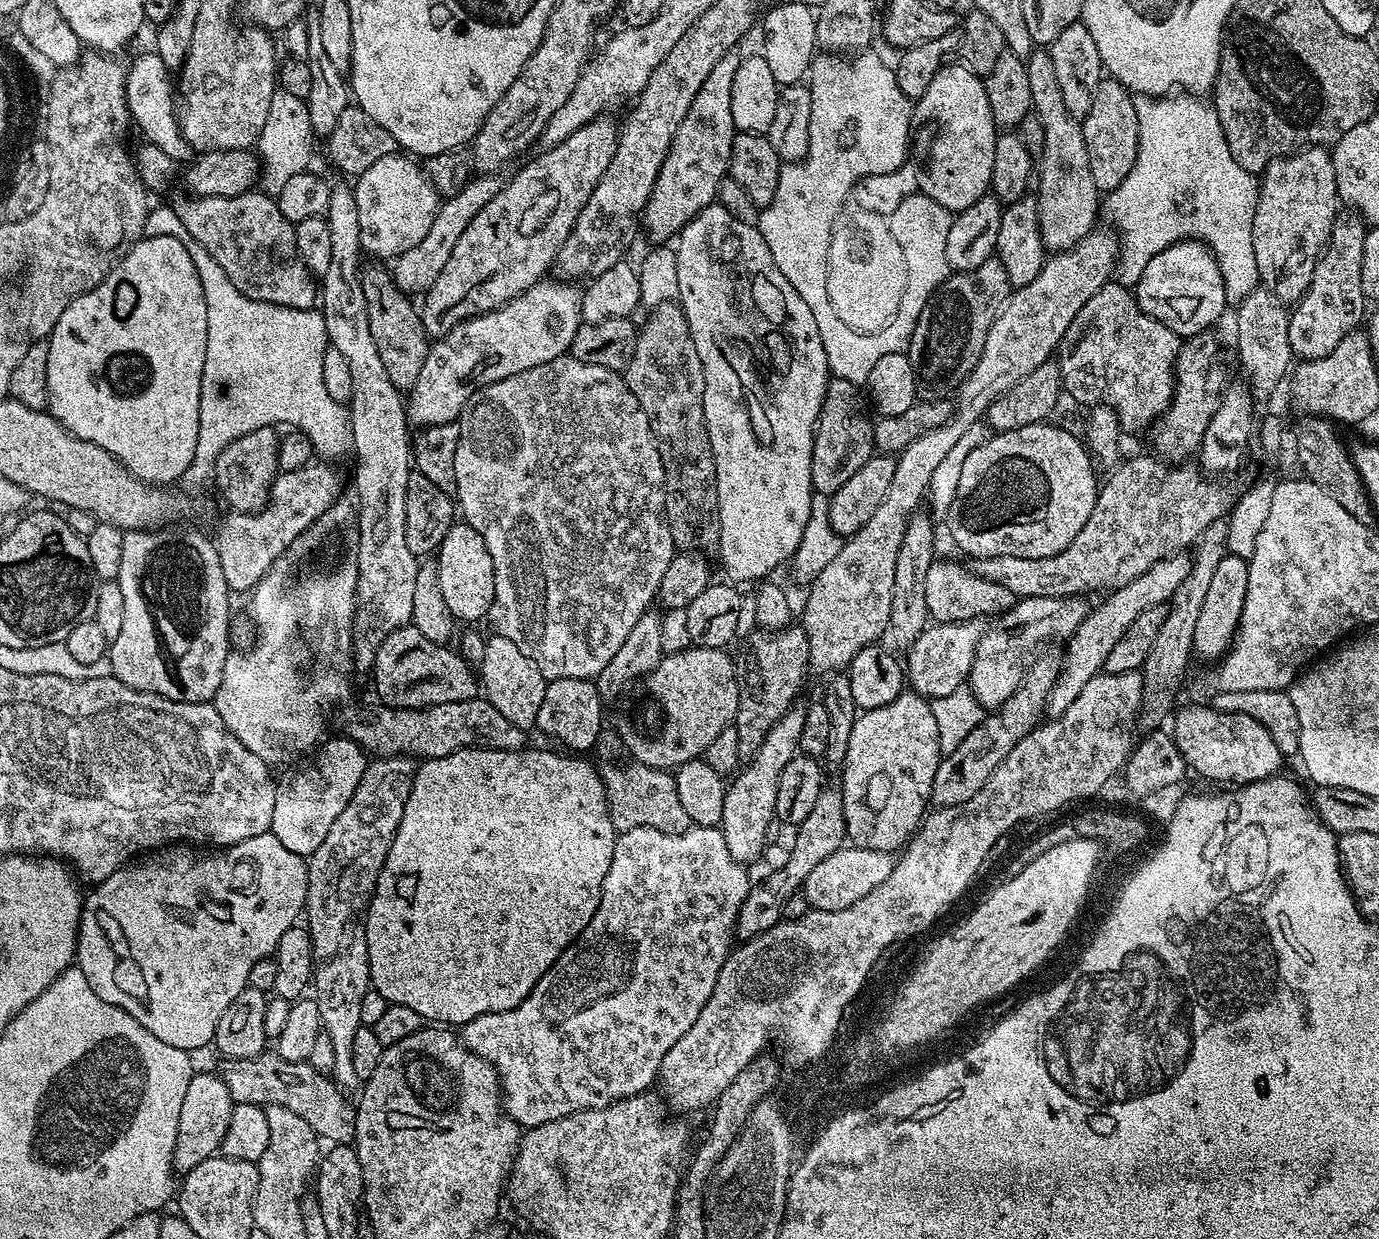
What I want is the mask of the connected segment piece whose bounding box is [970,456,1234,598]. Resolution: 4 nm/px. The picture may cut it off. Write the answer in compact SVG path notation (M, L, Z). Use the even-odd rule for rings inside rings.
M1152 456L1126 460L1117 463L1111 469L1112 477L1099 485L1086 526L1078 530L1066 550L1050 558L982 556L971 561L972 571L990 578L990 582L1000 582L1018 598L1062 598L1084 591L1103 593L1134 582L1154 562L1177 555L1183 544L1193 545L1202 530L1221 519L1234 503L1234 492L1220 484L1224 482L1219 479L1209 478L1199 467L1180 464L1171 468Z

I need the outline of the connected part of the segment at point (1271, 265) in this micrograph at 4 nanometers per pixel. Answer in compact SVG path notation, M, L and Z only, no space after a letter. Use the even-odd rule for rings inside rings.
M1327 147L1303 148L1290 156L1283 156L1270 162L1262 173L1258 184L1252 241L1254 259L1258 261L1260 284L1285 302L1295 302L1306 294L1314 278L1314 266L1320 260L1338 215L1336 175L1332 165L1332 153Z

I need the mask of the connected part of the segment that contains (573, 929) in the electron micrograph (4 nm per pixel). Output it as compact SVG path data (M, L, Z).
M525 746L519 752L497 748L463 748L442 758L424 760L417 767L410 798L406 798L402 822L380 871L375 897L366 909L368 921L362 924L370 954L371 987L382 994L389 1004L410 1006L421 1021L435 1022L440 1026L463 1026L482 1014L517 1008L534 990L534 986L538 986L542 974L546 974L546 970L550 970L550 966L554 966L560 955L579 938L582 930L586 930L604 893L618 833L608 817L604 777L598 768L596 772L595 766L584 760L588 758L560 752L547 752L544 748L531 746Z

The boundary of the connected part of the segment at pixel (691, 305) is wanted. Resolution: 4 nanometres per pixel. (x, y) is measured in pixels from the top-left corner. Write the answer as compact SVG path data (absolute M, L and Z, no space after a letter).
M714 202L710 206L706 206L702 209L700 213L698 213L698 215L680 231L675 249L676 257L678 258L678 286L680 287L678 303L680 307L684 309L684 313L688 319L690 334L694 338L694 347L698 350L698 358L702 358L702 370L704 371L704 413L706 414L706 430L710 434L710 446L712 447L712 453L714 454L717 472L718 522L720 523L721 530L720 543L718 545L720 564L728 571L729 577L727 576L727 579L729 581L740 582L736 580L756 580L755 582L760 582L765 578L771 577L768 575L770 575L779 564L787 565L789 561L791 561L792 555L798 550L798 544L802 542L802 532L806 530L806 522L810 522L810 506L812 505L812 498L814 495L812 475L810 474L812 451L814 450L814 438L816 437L816 423L820 420L820 411L824 405L828 381L830 379L830 371L826 360L826 349L822 346L822 337L818 335L818 325L814 322L814 314L810 314L810 306L806 306L806 302L802 302L802 297L798 295L798 290L794 290L794 286L790 286L790 282L786 282L786 274L782 274L782 270L778 270L778 266L770 254L770 246L766 246L766 238L762 238L760 229L756 224L747 224L738 218L734 218L734 214L730 214L719 202Z

